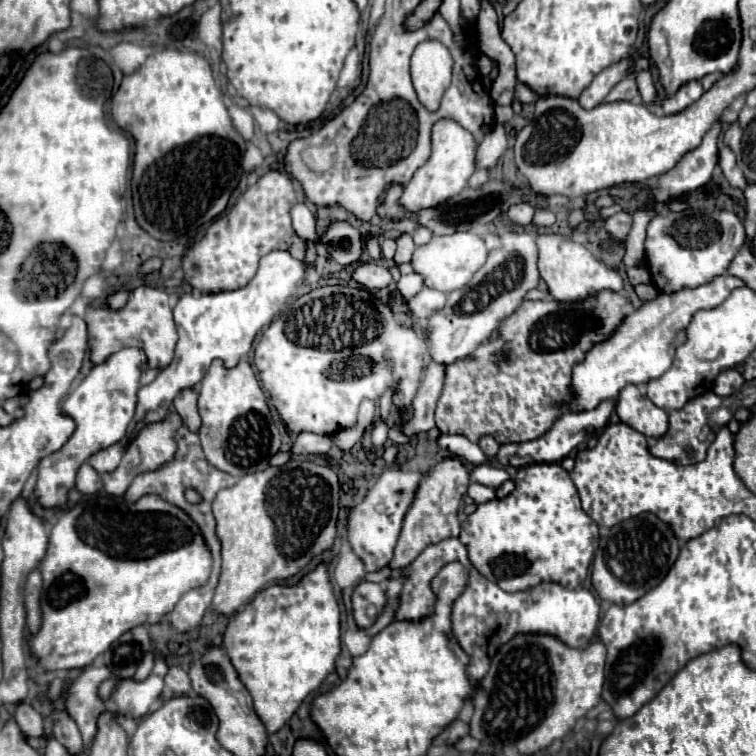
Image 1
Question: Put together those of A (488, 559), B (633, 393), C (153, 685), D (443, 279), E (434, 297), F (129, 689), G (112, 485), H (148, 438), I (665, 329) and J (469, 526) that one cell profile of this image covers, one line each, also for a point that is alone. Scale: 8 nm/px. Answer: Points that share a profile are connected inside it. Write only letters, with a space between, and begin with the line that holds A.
A J
B
C F
D
E
G H
I

